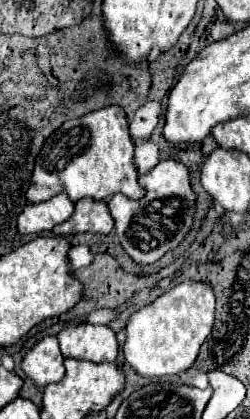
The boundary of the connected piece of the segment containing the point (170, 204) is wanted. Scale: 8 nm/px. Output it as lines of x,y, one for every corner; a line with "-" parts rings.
177,160
159,162
139,178
139,184
145,188
143,198
131,200
123,194
115,194
107,200
107,206
115,220
115,234
119,236
123,250
139,264
153,264
189,232
195,214
195,194
189,184
189,170

